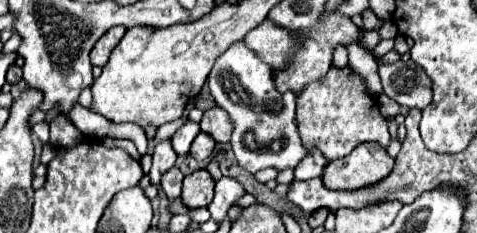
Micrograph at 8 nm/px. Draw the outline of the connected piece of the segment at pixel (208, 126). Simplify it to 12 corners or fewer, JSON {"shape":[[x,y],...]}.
{"shape":[[221,108],[205,110],[201,132],[215,142],[231,140],[231,118]]}

